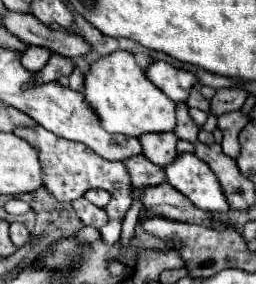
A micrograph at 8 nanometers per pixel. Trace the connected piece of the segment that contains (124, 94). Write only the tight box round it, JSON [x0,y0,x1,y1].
[82,51,176,137]

